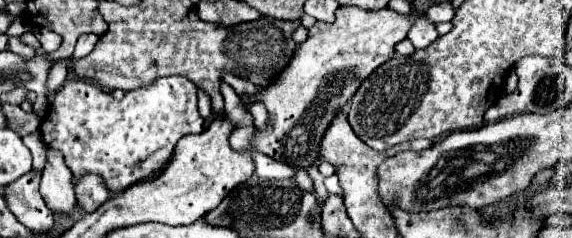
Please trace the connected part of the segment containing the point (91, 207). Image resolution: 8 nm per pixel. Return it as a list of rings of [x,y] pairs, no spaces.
[[[95,173],[79,177],[73,177],[75,181],[75,197],[77,197],[77,207],[83,209],[85,213],[93,213],[95,209],[99,209],[99,205],[103,205],[103,201],[109,201],[113,195],[107,189],[107,185],[103,185],[103,177],[95,177]]]

